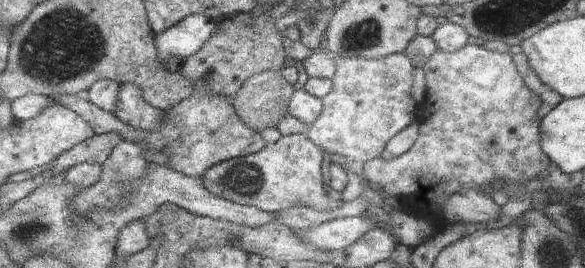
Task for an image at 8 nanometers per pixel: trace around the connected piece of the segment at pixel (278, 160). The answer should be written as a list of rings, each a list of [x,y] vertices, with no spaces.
[[[304,134],[281,136],[280,140],[268,144],[260,152],[216,164],[205,172],[203,185],[219,198],[251,205],[265,212],[280,213],[300,205],[317,212],[335,210],[343,201],[329,198],[324,190],[321,164],[325,157],[323,151]]]

